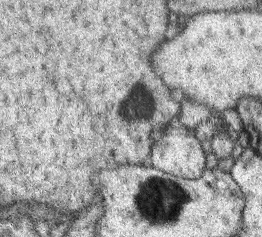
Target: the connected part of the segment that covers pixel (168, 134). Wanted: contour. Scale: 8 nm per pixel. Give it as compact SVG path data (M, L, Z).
M177 120L170 121L151 146L147 162L164 173L178 177L202 177L206 155L202 150L202 142L194 134L194 130L186 128Z

